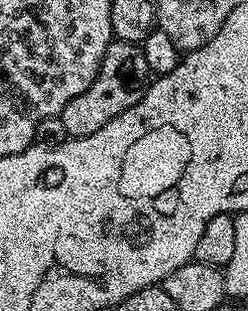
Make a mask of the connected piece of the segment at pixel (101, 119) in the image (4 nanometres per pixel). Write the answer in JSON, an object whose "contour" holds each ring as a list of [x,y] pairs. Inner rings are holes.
{"contour":[[[111,40],[104,52],[104,60],[92,80],[92,84],[83,94],[68,100],[62,109],[61,117],[64,128],[70,138],[92,136],[92,132],[100,132],[120,112],[128,112],[144,96],[152,75],[148,68],[148,60],[144,60],[144,52],[137,42],[119,42]]]}

